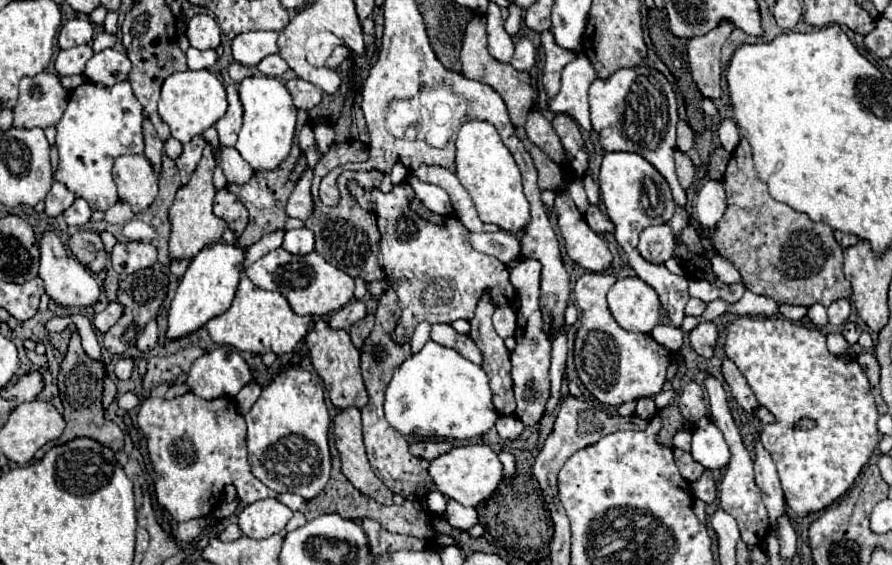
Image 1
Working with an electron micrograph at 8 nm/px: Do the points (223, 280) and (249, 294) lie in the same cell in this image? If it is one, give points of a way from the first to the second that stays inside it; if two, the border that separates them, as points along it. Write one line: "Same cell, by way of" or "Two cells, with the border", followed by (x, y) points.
Two cells, with the border (204, 328), (213, 317), (223, 315), (231, 307), (243, 273)

